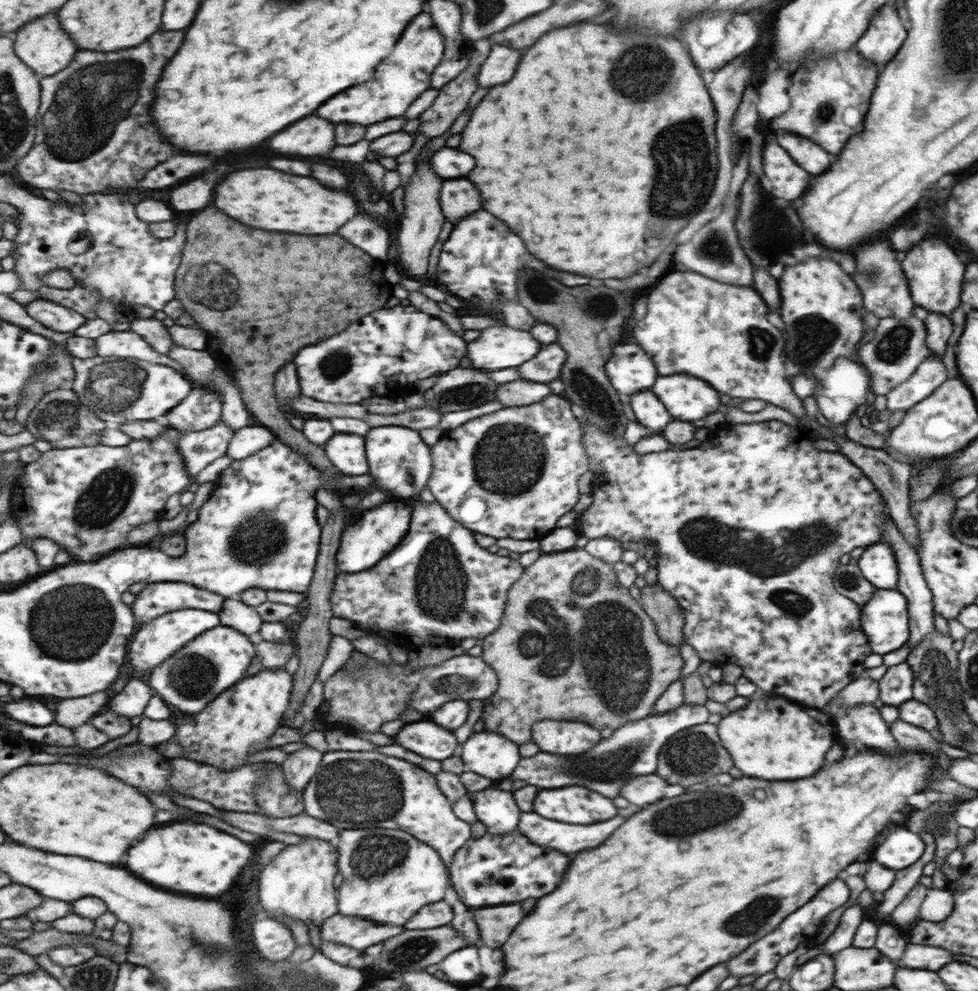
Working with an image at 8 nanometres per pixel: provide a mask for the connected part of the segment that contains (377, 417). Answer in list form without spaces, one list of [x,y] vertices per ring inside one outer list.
[[[421,407],[420,409],[411,409],[401,414],[367,414],[367,422],[371,428],[375,426],[407,426],[413,430],[425,430],[426,428],[435,428],[443,418],[443,413],[438,410]]]

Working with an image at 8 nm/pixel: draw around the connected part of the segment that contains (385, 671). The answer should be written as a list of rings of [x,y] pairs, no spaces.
[[[356,648],[352,652],[348,665],[338,670],[324,684],[324,703],[317,712],[317,718],[328,728],[339,728],[348,730],[350,733],[357,733],[355,730],[363,732],[379,732],[383,724],[395,720],[401,716],[407,708],[413,708],[425,716],[429,716],[440,706],[443,706],[449,700],[481,700],[485,701],[490,696],[497,693],[500,687],[500,678],[498,672],[482,656],[470,656],[467,653],[451,657],[441,661],[436,666],[421,667],[420,669],[411,668],[409,665],[384,665],[369,655],[362,653]]]

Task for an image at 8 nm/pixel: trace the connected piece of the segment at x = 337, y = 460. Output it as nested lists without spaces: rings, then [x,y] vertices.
[[[335,434],[327,442],[327,454],[343,475],[370,474],[370,463],[365,456],[365,438],[357,434]]]

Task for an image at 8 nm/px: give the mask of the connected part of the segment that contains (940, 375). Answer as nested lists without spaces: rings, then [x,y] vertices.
[[[937,355],[923,359],[915,372],[903,383],[899,383],[891,392],[885,394],[886,409],[907,410],[920,400],[927,398],[947,378],[944,364]]]

